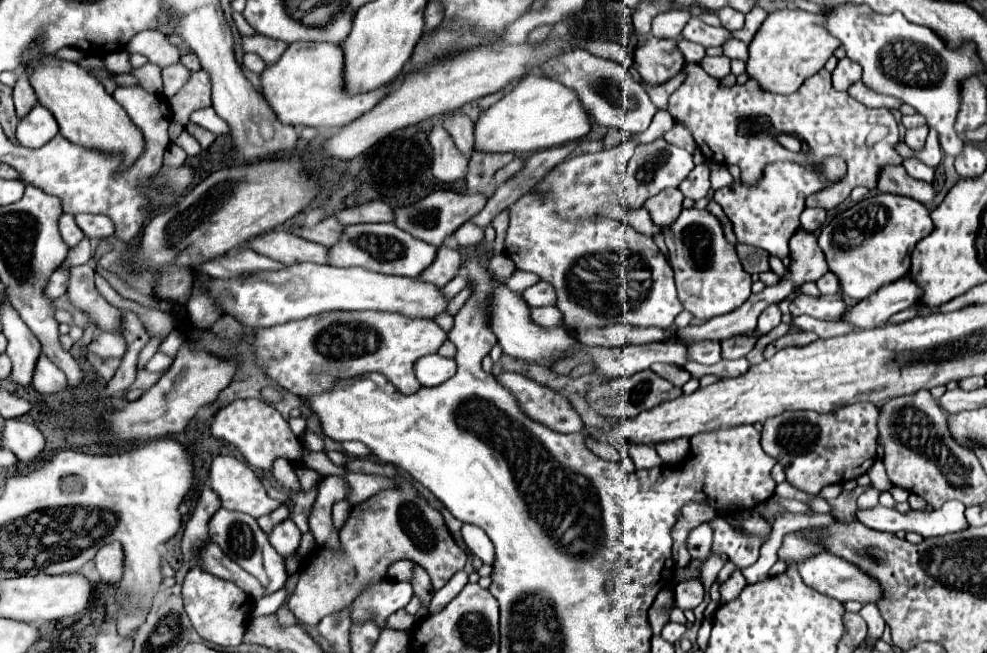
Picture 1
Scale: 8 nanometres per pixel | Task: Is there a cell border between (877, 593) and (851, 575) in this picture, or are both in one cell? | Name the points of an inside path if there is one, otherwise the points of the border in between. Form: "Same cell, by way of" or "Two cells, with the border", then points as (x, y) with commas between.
Same cell, by way of (865, 586)

